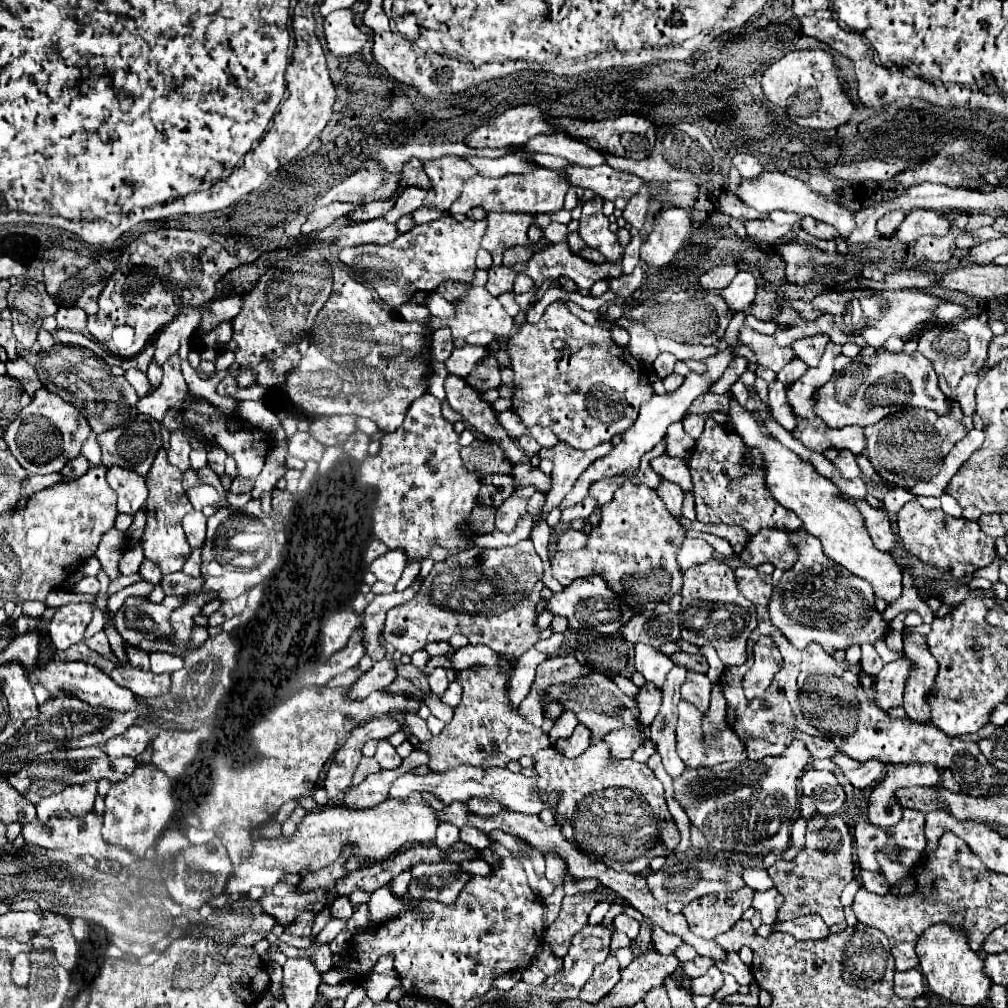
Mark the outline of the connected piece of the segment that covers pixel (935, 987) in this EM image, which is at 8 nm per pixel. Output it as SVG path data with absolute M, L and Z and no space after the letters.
M935 924L921 934L915 950L925 980L937 996L947 998L959 1006L979 1006L985 1002L985 998L989 996L991 980L983 974L983 960L969 948L963 934L957 934L947 924Z

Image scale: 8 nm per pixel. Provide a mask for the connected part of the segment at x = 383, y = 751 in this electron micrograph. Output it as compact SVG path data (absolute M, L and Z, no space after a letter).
M383 738L383 740L377 740L375 760L381 764L383 769L395 769L395 766L401 762L401 757L397 754L395 747L387 739Z

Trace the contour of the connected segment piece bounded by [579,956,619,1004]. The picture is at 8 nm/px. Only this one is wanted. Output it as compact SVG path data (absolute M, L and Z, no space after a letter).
M609 956L603 964L597 964L593 970L593 976L583 986L579 998L583 1002L599 1002L615 984L619 982L619 964L615 956Z

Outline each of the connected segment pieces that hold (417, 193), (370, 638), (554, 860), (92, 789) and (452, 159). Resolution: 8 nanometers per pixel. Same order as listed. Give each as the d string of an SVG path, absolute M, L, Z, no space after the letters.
M407 186L403 192L401 192L401 196L397 198L397 202L395 202L395 206L383 216L387 222L397 222L401 216L405 216L405 214L411 214L411 212L415 212L417 208L421 208L423 206L423 198L425 198L425 190L423 188L411 188L411 186Z
M413 584L411 588L403 590L403 592L393 592L393 594L379 594L375 596L375 600L365 608L363 612L363 638L367 642L367 654L371 654L373 660L383 660L385 656L385 648L381 646L381 628L385 622L385 614L389 608L397 606L397 604L405 604L407 600L411 600L417 592L419 584Z
M551 852L545 854L545 860L547 860L547 878L549 878L555 886L561 886L561 884L565 882L565 878L569 876L567 864L559 858L559 854L551 854Z
M97 782L67 786L61 794L55 794L51 798L43 798L43 802L37 804L37 816L45 822L47 816L51 816L57 810L85 814L91 810L91 806L95 802L95 794L97 794Z
M443 156L425 164L425 172L431 178L431 190L427 190L425 206L437 210L449 210L455 196L461 194L463 180L475 176L475 168L463 162L459 156Z

